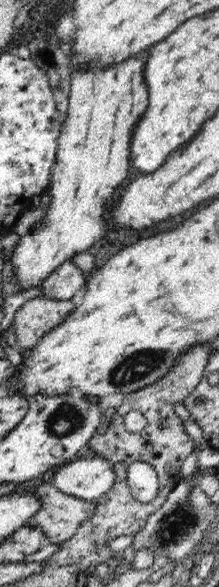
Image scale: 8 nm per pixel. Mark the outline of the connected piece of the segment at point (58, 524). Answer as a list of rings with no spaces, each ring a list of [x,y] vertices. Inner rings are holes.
[[[52,483],[38,485],[32,492],[41,502],[41,508],[27,527],[41,529],[48,543],[60,545],[77,534],[79,526],[96,511],[96,503],[69,496]]]

